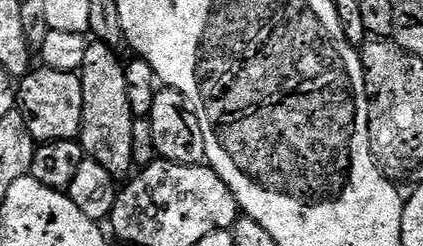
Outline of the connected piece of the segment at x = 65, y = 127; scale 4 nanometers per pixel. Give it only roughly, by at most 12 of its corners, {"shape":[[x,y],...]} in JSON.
{"shape":[[36,67],[17,104],[36,142],[82,133],[74,72]]}

